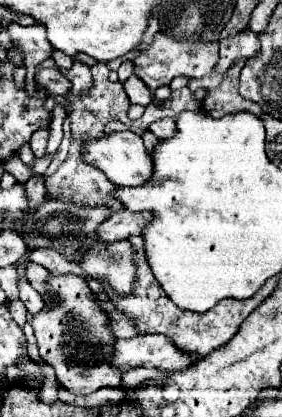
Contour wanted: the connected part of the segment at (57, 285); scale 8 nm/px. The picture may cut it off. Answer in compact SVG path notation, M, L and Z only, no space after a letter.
M48 272L46 284L48 284L48 292L42 296L44 308L32 316L32 326L34 326L38 350L40 350L40 320L42 320L42 346L44 348L50 348L52 344L56 344L56 356L58 356L62 346L66 348L68 338L74 338L74 342L76 342L74 356L80 356L80 360L76 360L76 364L80 364L80 366L68 364L68 368L62 368L60 374L58 374L58 370L54 370L58 382L66 390L70 390L72 394L92 394L104 386L118 388L120 384L104 384L106 382L106 368L108 368L108 362L112 360L112 354L114 354L116 336L110 328L108 312L100 306L100 302L96 300L94 292L88 286L88 282L78 274L52 274L52 272Z

